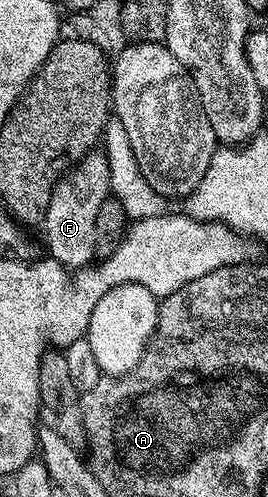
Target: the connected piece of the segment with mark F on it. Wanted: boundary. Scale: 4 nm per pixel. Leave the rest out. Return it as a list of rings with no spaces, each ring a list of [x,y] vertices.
[[[93,152],[77,162],[61,178],[54,188],[50,204],[44,213],[42,231],[44,242],[48,245],[47,257],[58,260],[69,268],[79,268],[93,261],[98,237],[97,215],[102,202],[110,196],[110,164],[103,152]]]

